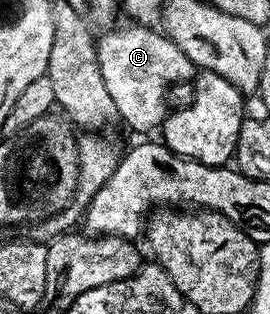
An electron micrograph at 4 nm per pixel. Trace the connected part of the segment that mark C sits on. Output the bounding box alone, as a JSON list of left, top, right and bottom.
[96,23,198,133]

